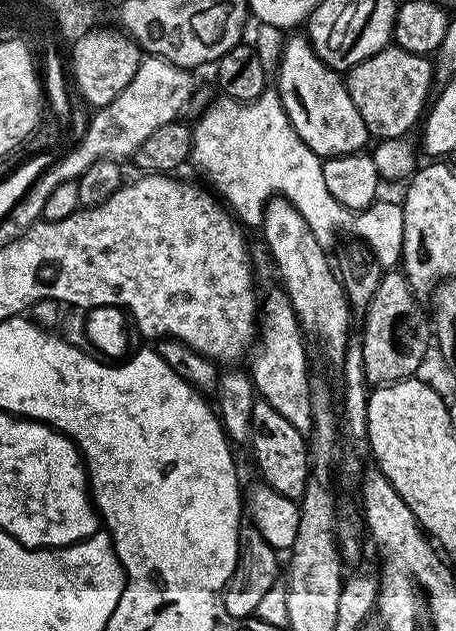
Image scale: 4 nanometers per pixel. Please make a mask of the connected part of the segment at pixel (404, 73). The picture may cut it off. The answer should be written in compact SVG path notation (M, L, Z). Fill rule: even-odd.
M392 44L353 67L345 81L353 104L357 104L357 112L361 112L361 120L365 120L368 135L379 140L401 138L424 115L429 100L427 93L433 83L433 62L430 57L410 54Z

